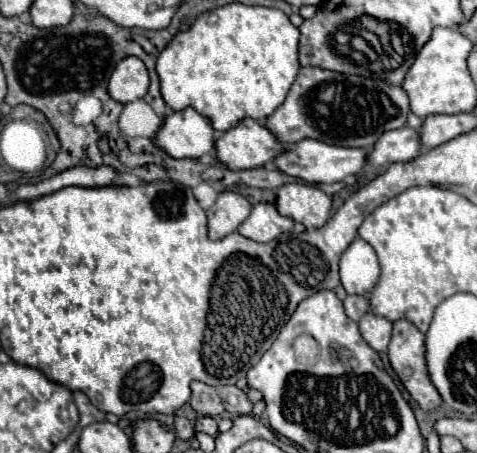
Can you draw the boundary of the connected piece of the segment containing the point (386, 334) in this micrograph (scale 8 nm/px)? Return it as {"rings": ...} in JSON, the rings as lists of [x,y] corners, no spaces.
{"rings":[[[365,314],[359,320],[359,332],[365,338],[365,342],[377,350],[377,352],[385,352],[389,346],[389,338],[391,338],[391,322],[383,316],[375,316],[375,314]]]}

